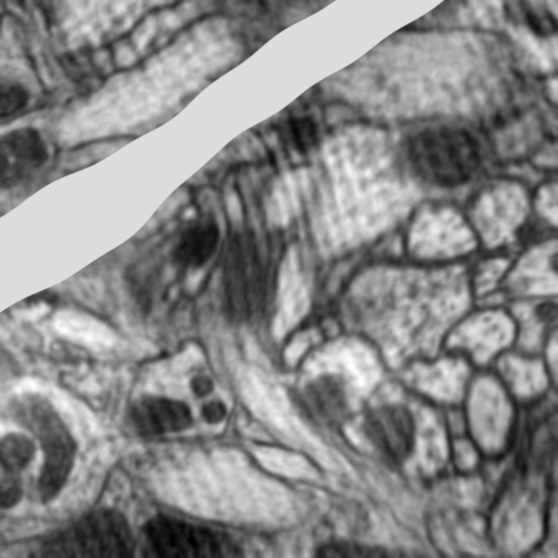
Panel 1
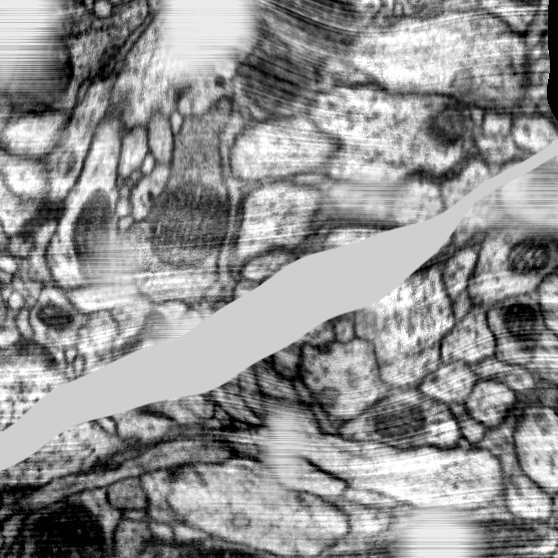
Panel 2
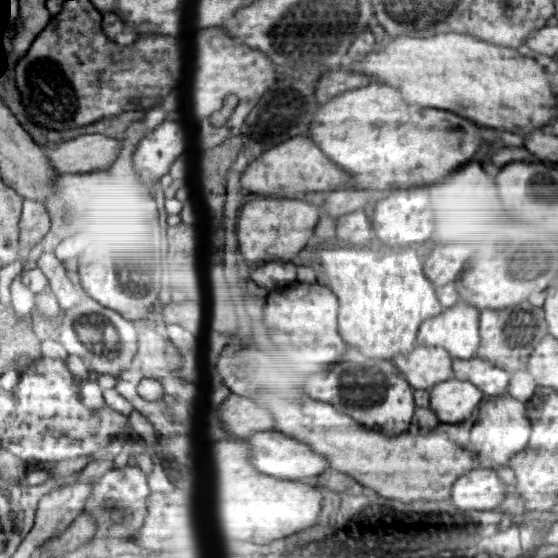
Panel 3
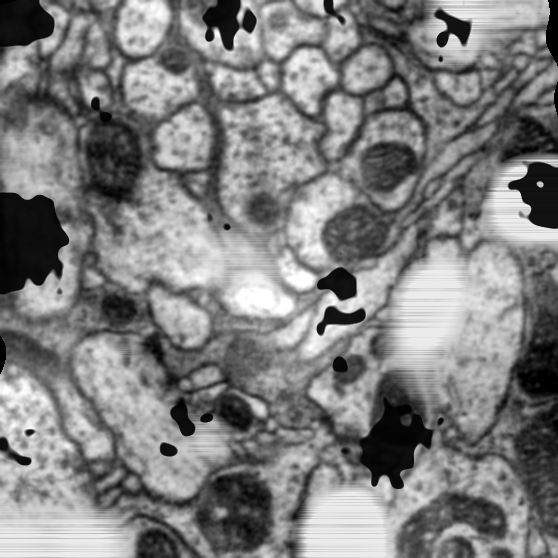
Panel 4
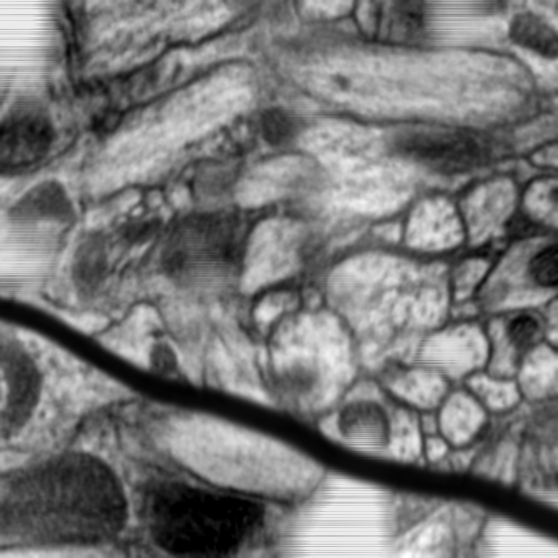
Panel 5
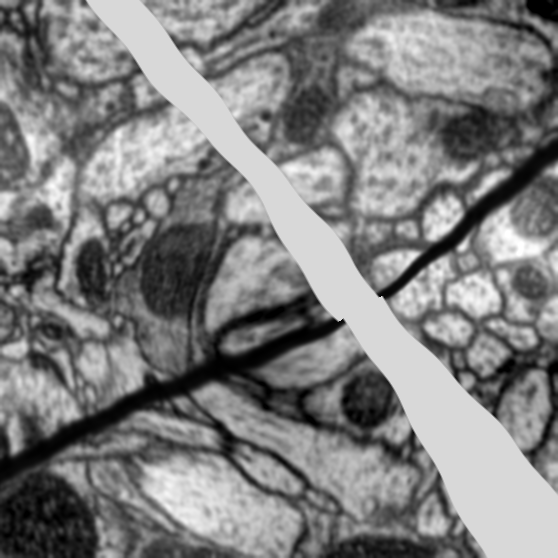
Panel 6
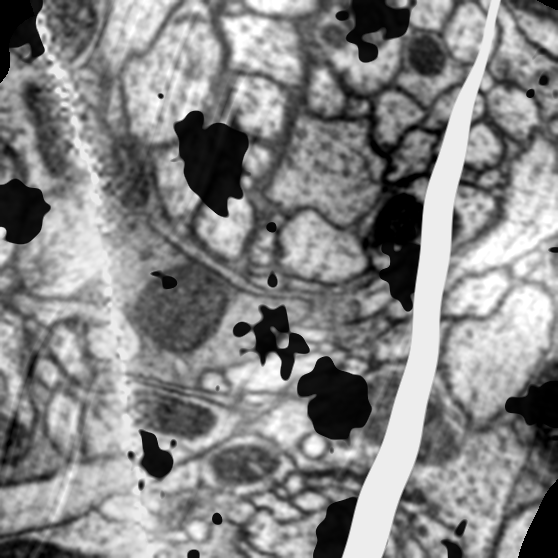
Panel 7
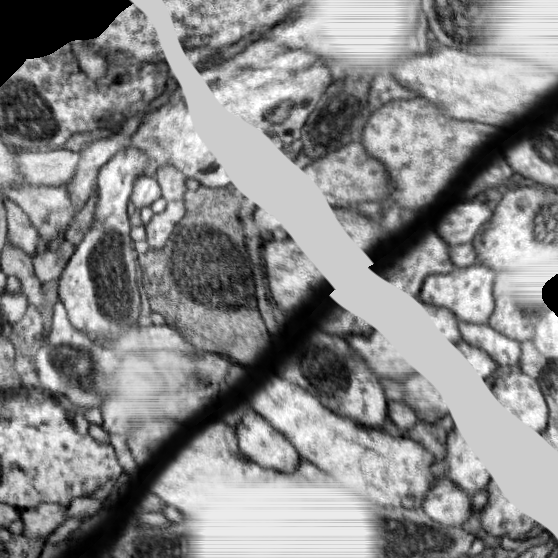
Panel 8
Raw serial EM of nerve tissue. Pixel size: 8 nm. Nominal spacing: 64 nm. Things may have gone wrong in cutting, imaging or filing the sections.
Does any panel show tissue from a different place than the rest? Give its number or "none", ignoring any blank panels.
none

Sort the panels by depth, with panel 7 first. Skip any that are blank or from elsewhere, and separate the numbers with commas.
7, 3, 8, 2, 6, 5, 1, 4

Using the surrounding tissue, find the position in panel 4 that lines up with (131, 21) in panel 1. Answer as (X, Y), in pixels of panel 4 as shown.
(66, 443)

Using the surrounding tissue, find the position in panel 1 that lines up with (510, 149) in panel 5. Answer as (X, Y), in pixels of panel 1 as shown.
(512, 150)

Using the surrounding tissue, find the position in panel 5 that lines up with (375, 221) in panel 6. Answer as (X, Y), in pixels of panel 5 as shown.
(349, 218)

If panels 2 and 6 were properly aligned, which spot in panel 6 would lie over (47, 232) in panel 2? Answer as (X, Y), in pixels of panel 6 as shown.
(51, 269)

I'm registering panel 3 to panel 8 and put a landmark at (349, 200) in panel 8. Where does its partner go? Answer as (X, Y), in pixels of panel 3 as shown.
(287, 190)

